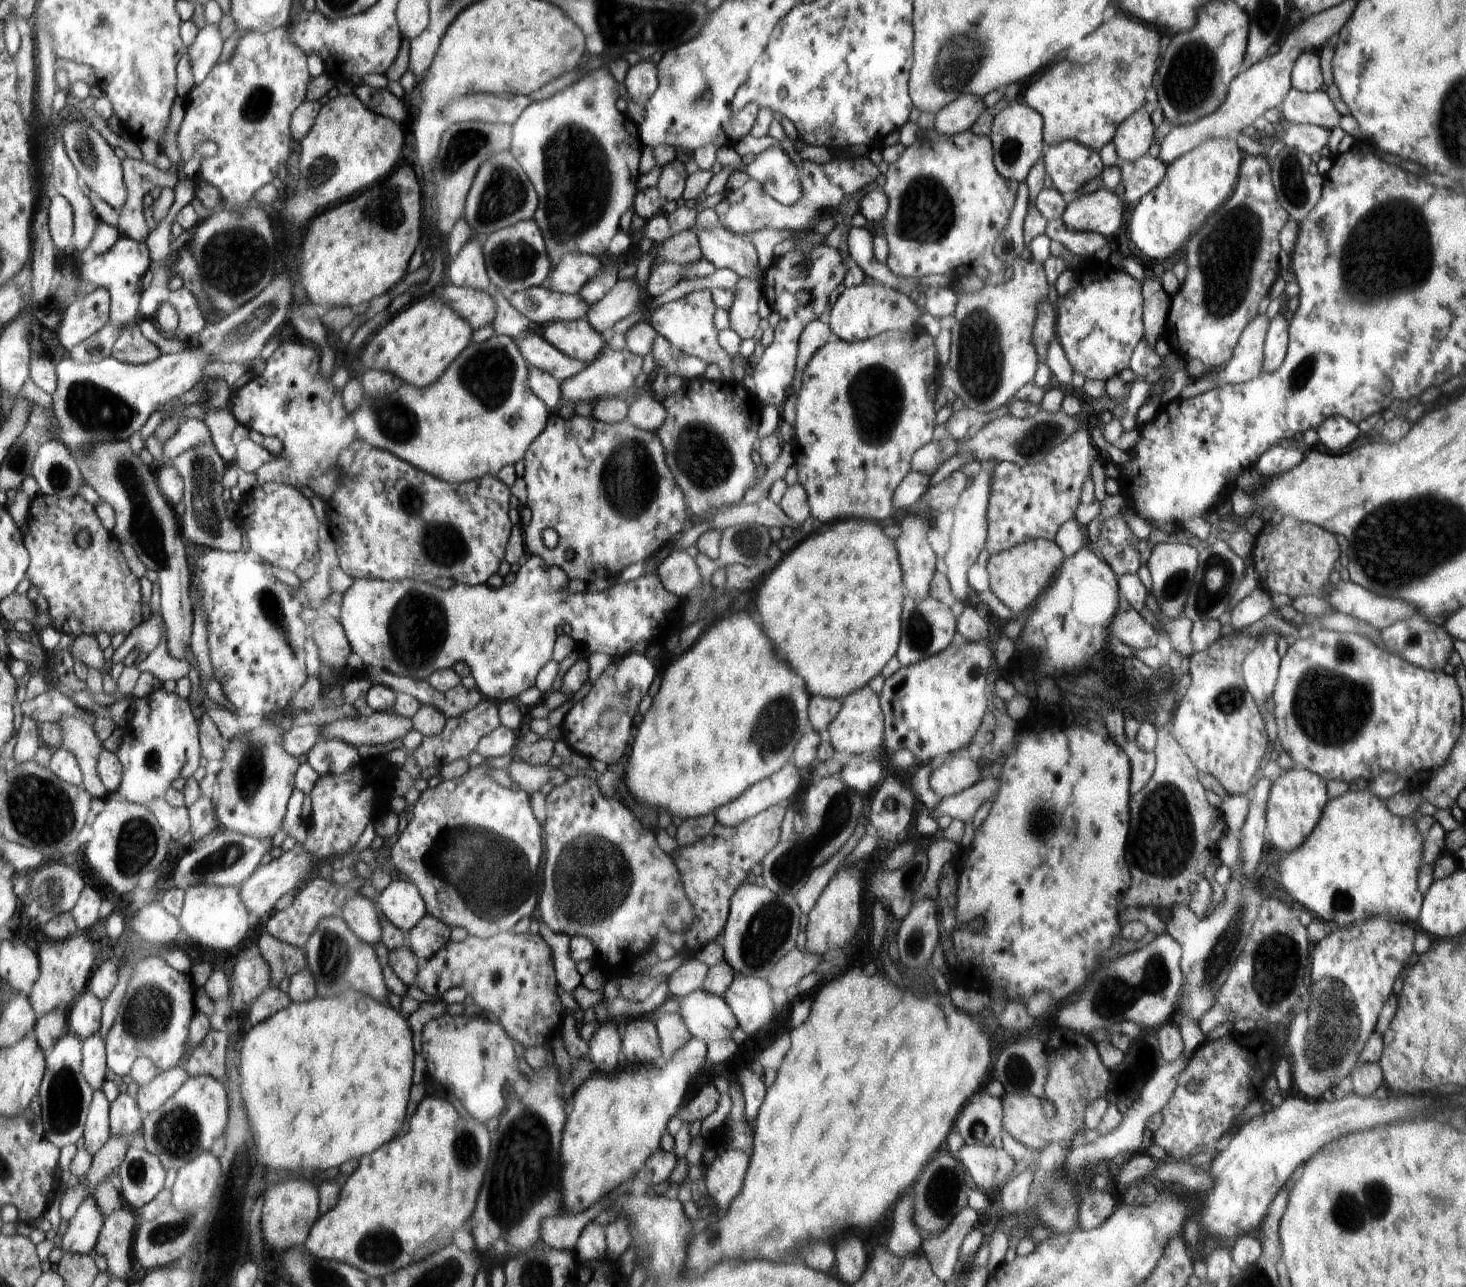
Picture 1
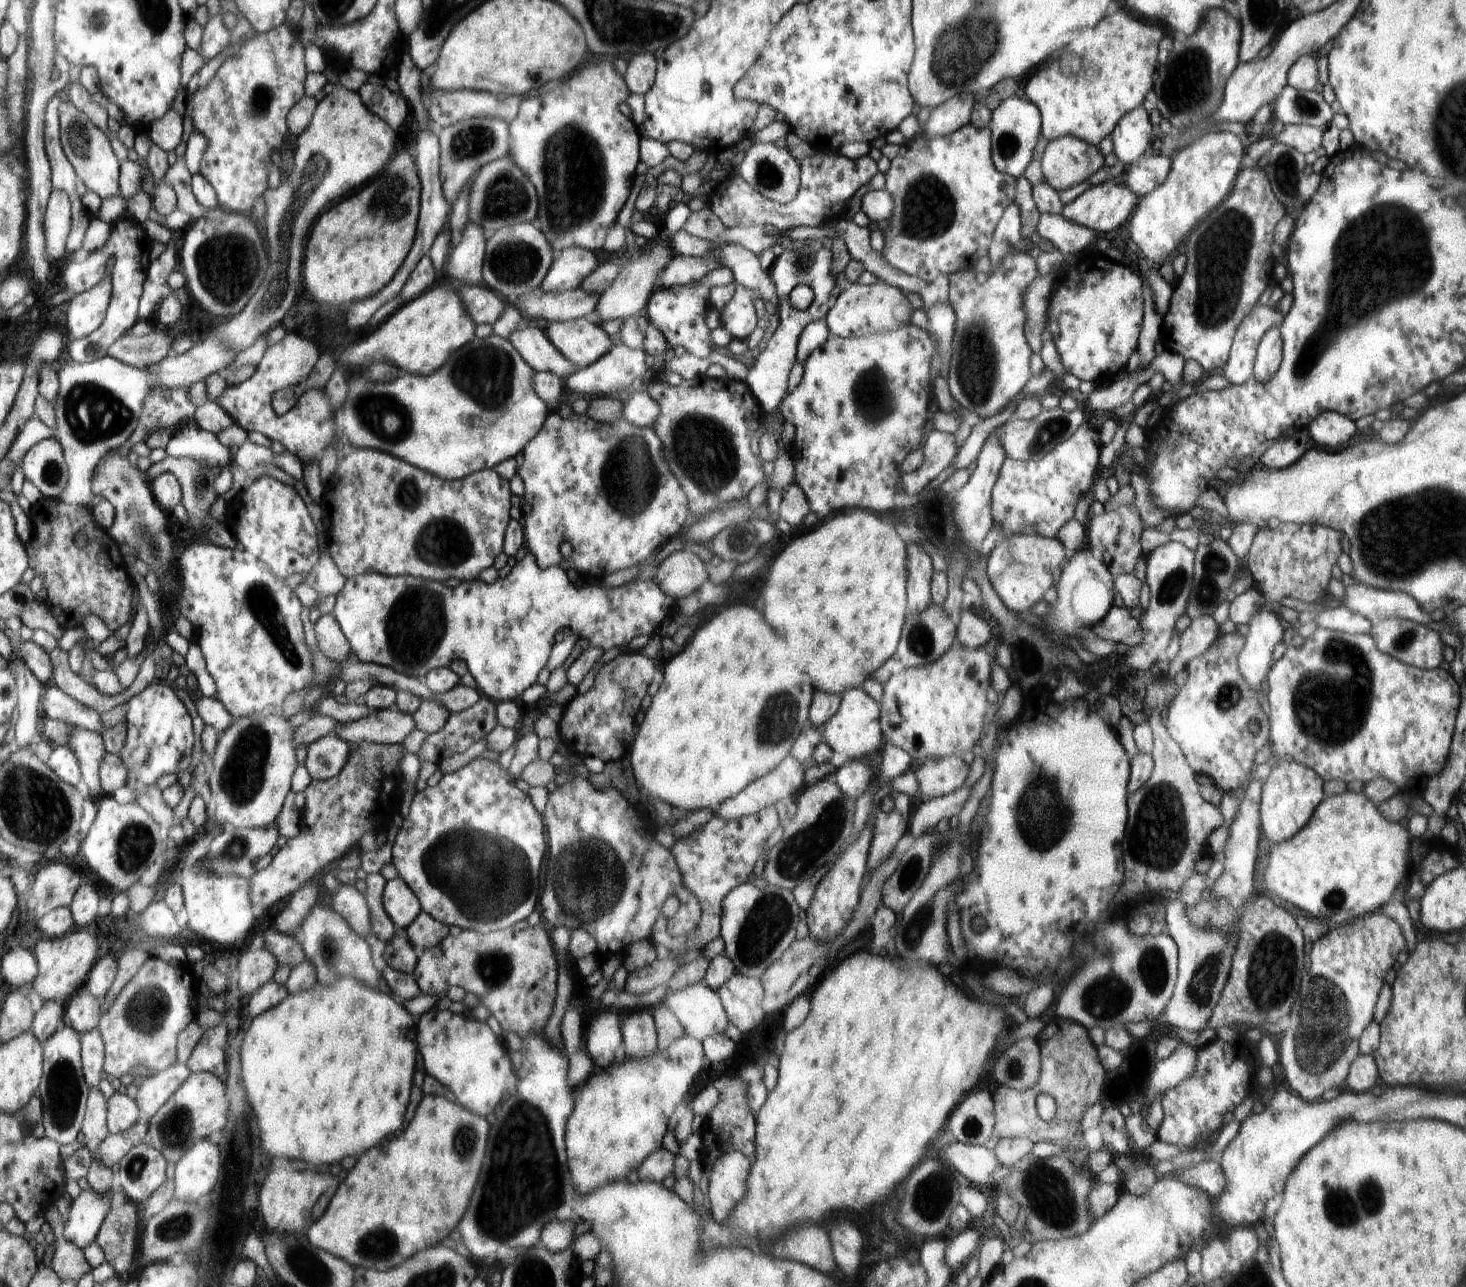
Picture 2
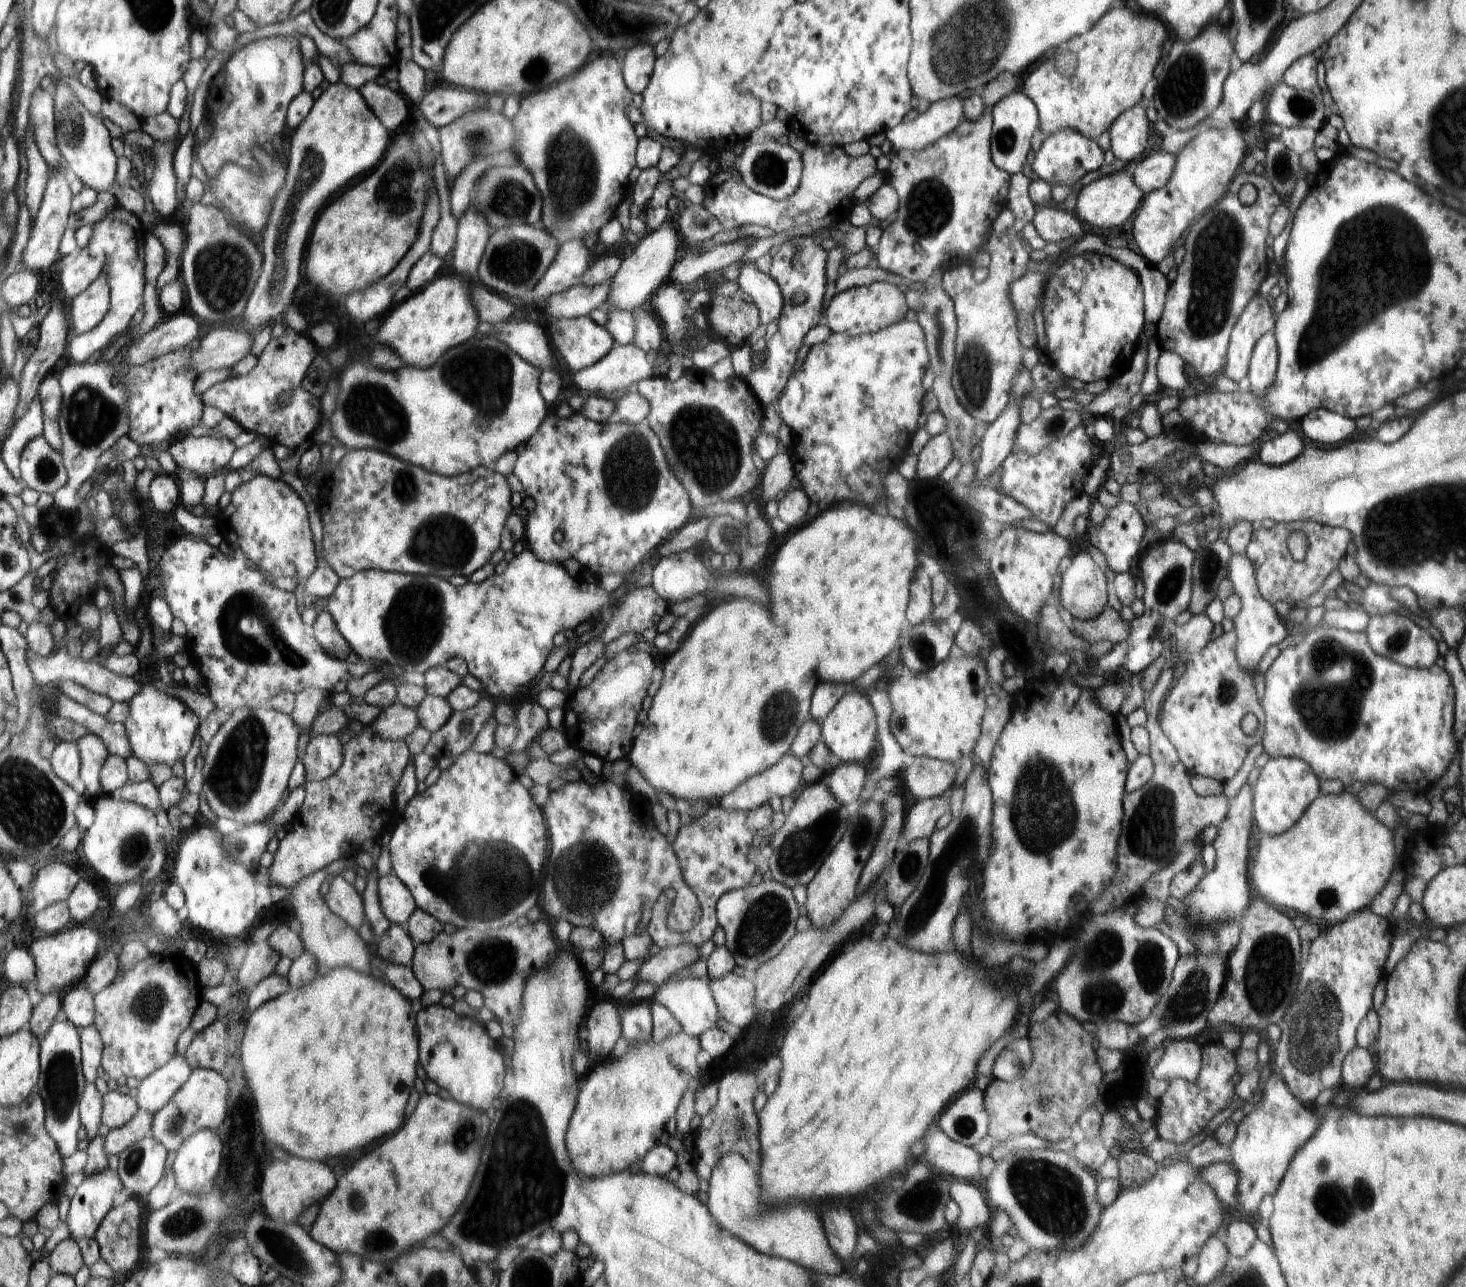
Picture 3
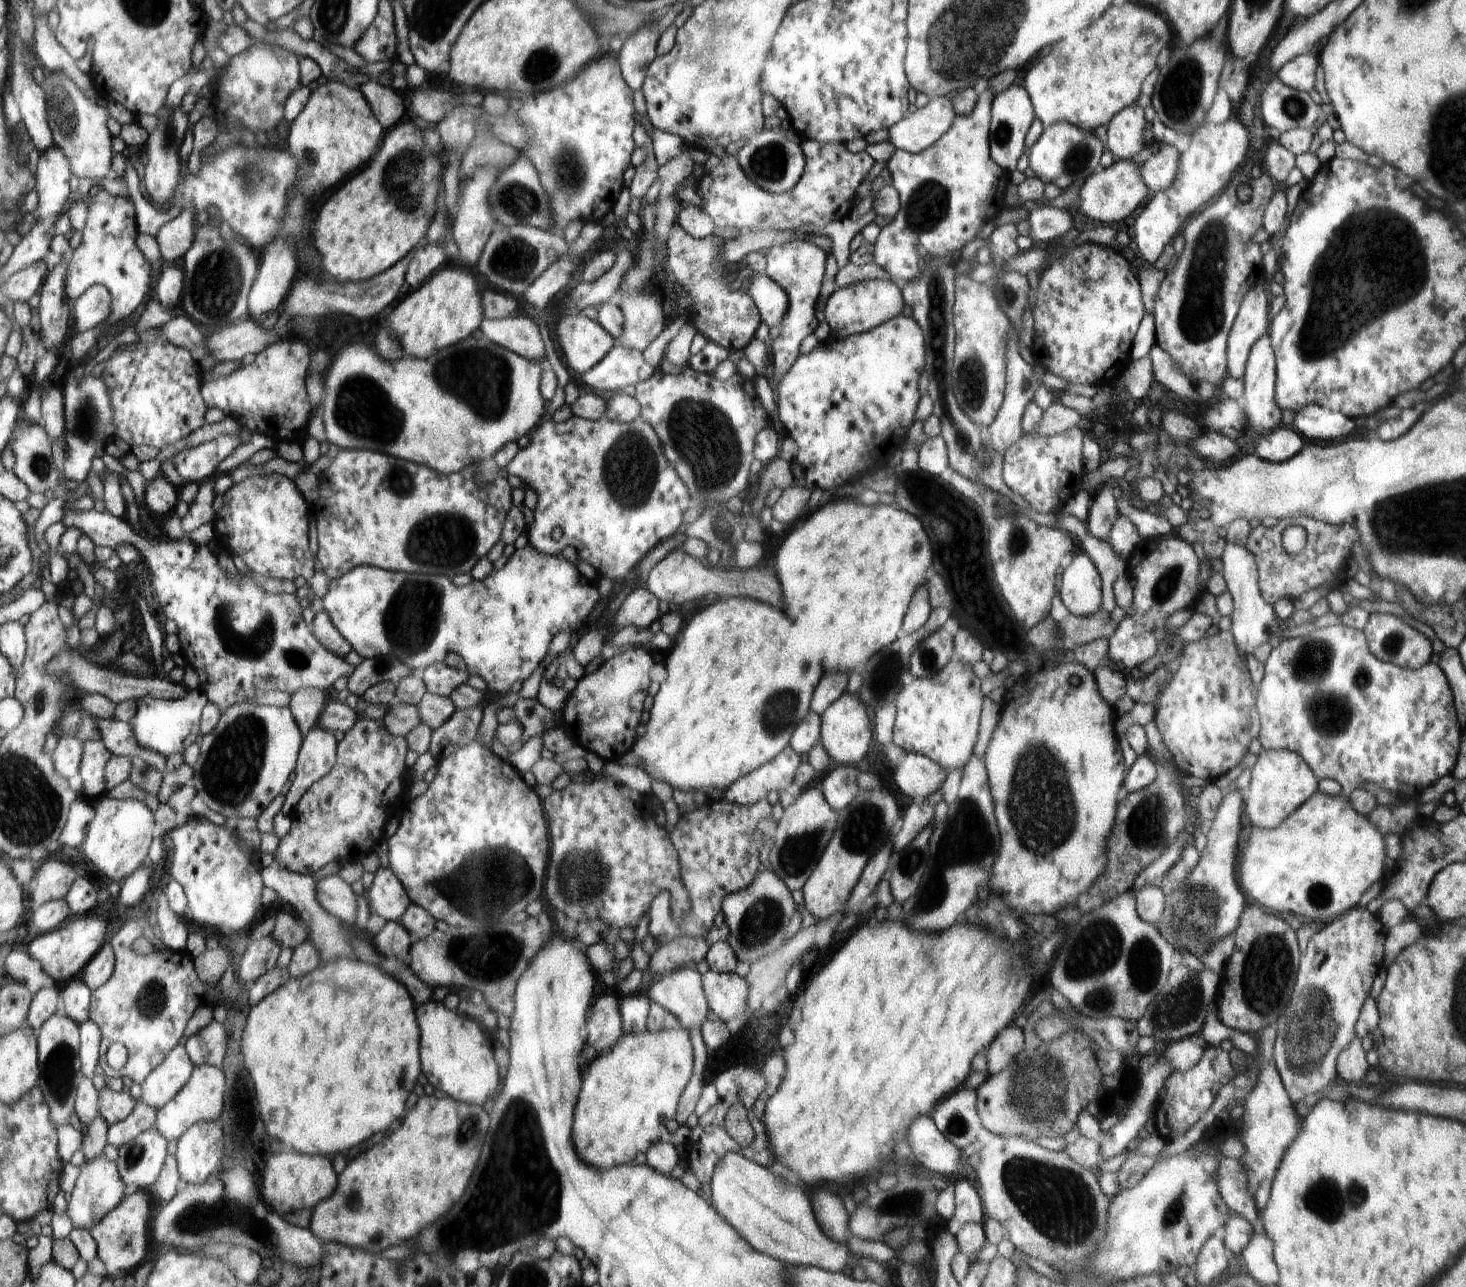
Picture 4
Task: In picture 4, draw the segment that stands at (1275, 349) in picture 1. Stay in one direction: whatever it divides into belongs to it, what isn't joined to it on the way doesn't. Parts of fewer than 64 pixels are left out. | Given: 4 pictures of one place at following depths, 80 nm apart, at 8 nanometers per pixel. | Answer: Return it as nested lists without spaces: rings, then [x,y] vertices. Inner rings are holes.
[[[1268,334],[1262,335],[1252,345],[1242,379],[1243,398],[1249,422],[1248,431],[1252,429],[1256,432],[1267,432],[1266,430],[1280,427],[1281,410],[1275,401],[1275,382],[1277,379],[1275,354]]]

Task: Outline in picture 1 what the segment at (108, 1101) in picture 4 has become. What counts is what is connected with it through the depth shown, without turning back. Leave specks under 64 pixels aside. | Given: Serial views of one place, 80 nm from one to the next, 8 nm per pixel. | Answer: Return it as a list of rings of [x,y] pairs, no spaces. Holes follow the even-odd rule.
[[[121,1094],[111,1104],[113,1136],[134,1136],[145,1126],[145,1120],[139,1102],[130,1094]]]

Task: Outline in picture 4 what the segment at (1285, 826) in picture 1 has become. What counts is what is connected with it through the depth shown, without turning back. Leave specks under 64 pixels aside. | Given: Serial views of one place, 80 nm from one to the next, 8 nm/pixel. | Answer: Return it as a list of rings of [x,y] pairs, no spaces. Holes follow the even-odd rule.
[[[1289,750],[1262,751],[1258,761],[1251,768],[1252,779],[1245,793],[1245,814],[1250,818],[1250,825],[1261,829],[1275,829],[1279,827],[1295,810],[1298,810],[1310,796],[1318,790],[1318,780],[1312,769],[1295,752]]]

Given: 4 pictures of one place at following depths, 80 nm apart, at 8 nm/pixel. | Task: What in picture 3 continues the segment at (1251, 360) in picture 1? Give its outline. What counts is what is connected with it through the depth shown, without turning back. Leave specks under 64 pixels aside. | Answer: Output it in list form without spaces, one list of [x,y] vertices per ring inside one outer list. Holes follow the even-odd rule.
[[[1252,296],[1230,334],[1227,362],[1223,375],[1240,382],[1248,375],[1252,352],[1260,336],[1274,331],[1276,317],[1266,297]]]

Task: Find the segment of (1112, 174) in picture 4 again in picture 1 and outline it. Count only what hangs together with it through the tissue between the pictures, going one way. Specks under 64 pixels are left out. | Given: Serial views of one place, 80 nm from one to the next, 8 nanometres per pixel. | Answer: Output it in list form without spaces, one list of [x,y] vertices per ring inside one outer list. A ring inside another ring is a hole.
[[[1100,188],[1067,202],[1062,220],[1075,232],[1096,232],[1103,236],[1116,234],[1122,226],[1124,204],[1113,190]]]

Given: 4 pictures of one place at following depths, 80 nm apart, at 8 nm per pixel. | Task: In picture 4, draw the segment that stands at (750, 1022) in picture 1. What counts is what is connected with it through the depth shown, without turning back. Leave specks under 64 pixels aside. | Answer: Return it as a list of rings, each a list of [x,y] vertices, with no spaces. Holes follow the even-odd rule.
[[[707,970],[703,977],[705,996],[712,1012],[722,1022],[742,1016],[749,1008],[749,984],[737,973],[717,973]]]

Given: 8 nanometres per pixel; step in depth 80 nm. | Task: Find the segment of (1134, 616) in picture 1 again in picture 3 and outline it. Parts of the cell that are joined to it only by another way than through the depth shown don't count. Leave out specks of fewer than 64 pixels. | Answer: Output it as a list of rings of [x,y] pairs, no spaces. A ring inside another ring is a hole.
[[[1109,605],[1096,619],[1080,621],[1073,619],[1074,629],[1089,644],[1097,643],[1103,640],[1112,641],[1112,643],[1122,643],[1130,635],[1130,624],[1122,619],[1118,611],[1113,610]]]

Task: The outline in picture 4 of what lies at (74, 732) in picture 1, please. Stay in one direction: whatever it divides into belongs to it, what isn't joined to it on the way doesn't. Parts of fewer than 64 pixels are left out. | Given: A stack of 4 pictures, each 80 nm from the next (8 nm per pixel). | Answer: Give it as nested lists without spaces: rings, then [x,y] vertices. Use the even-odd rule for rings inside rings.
[[[102,740],[86,742],[86,752],[83,758],[81,776],[84,780],[84,792],[89,799],[98,802],[103,798],[108,787],[107,768],[113,753]]]

